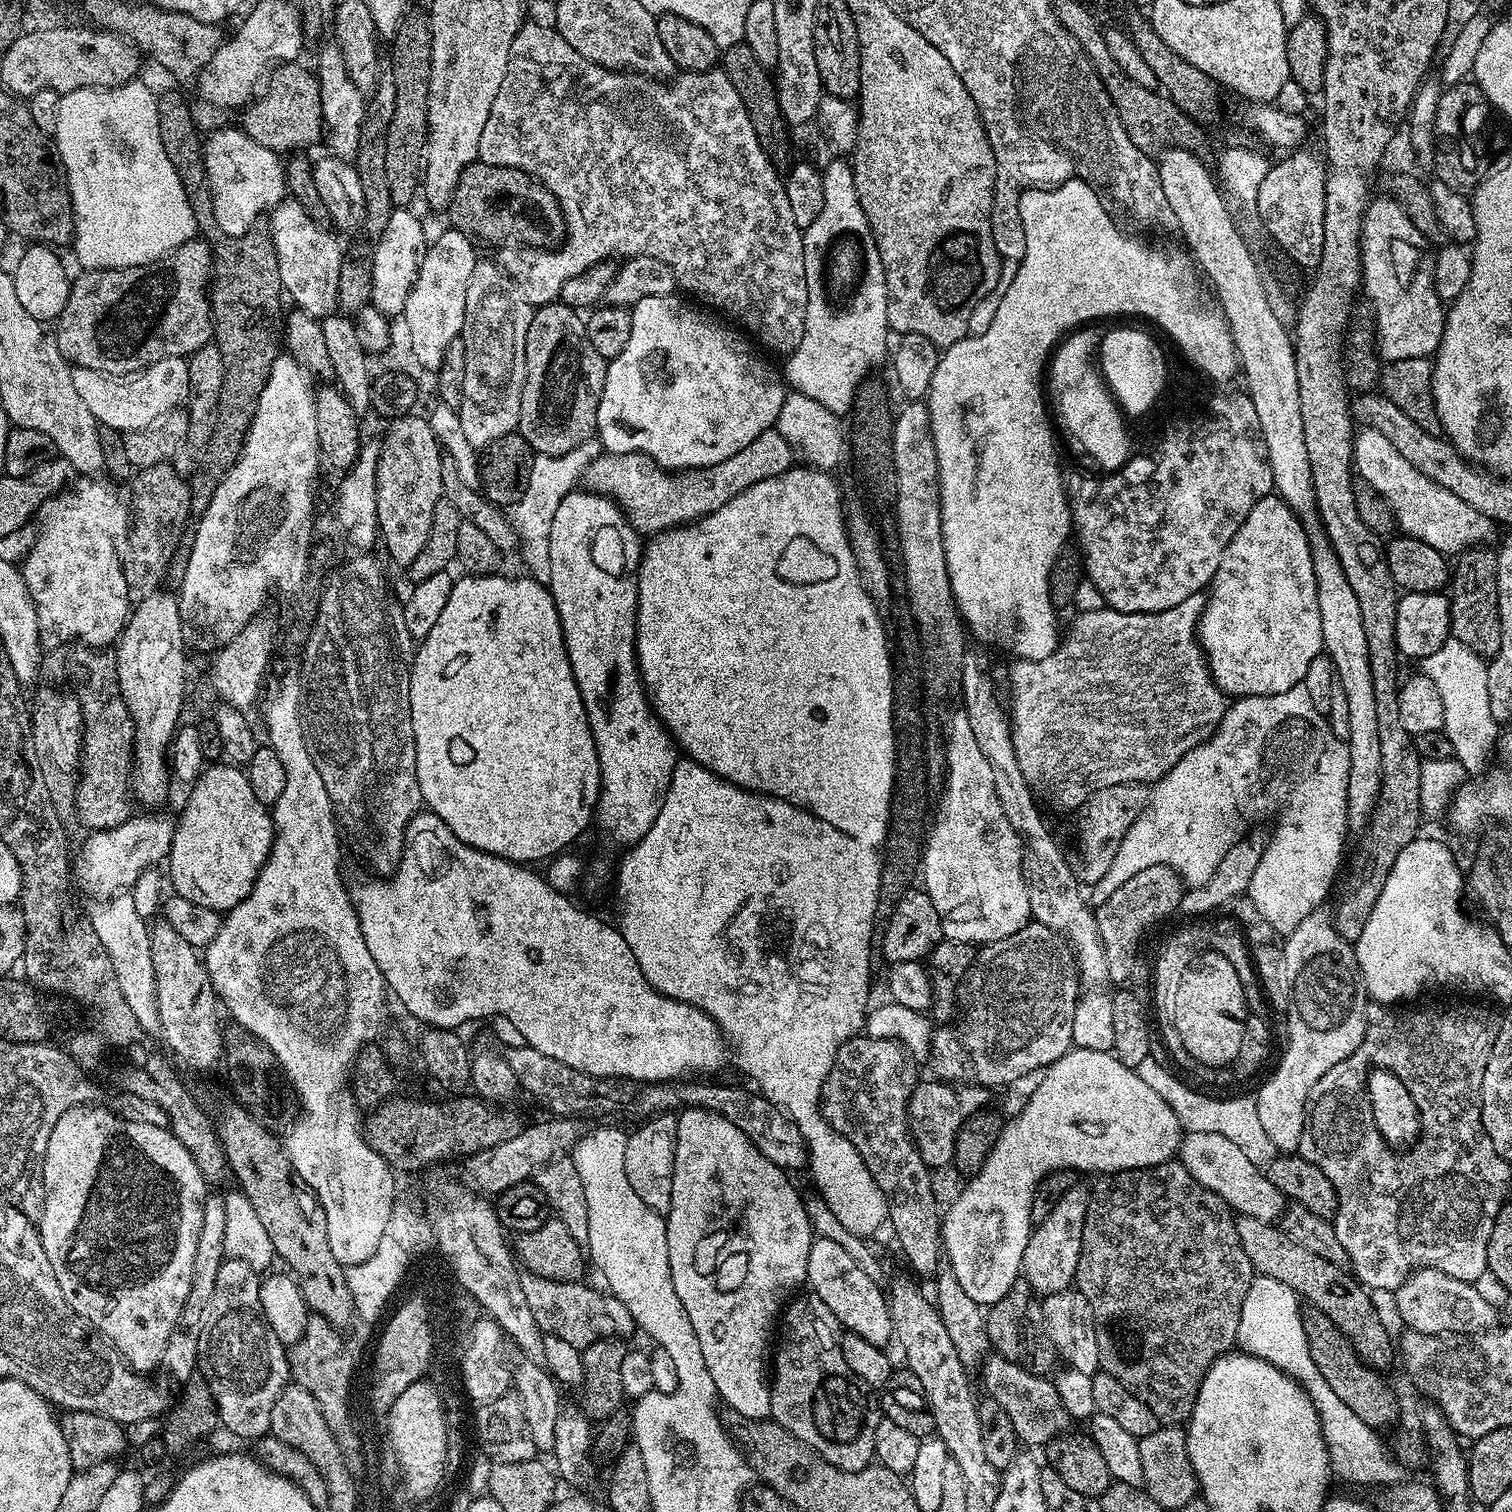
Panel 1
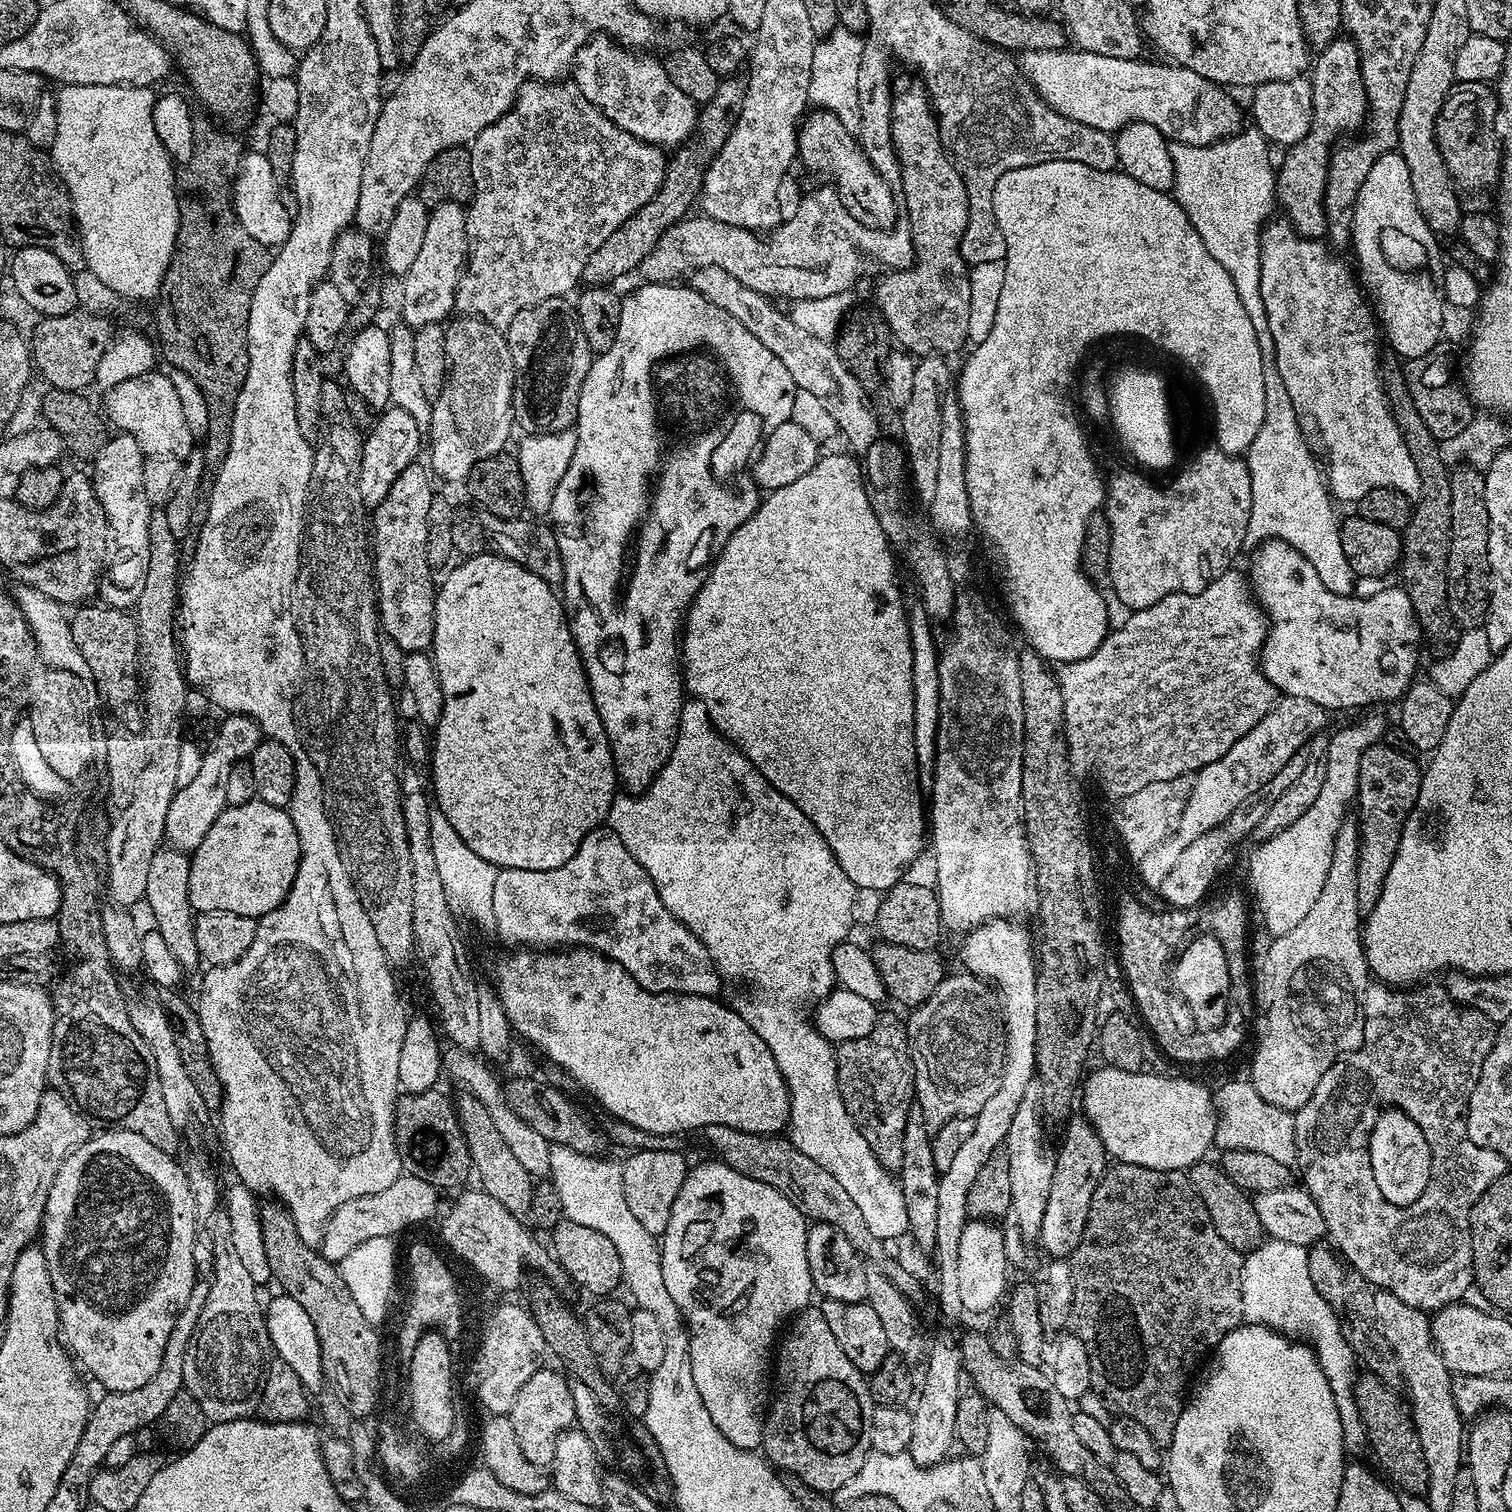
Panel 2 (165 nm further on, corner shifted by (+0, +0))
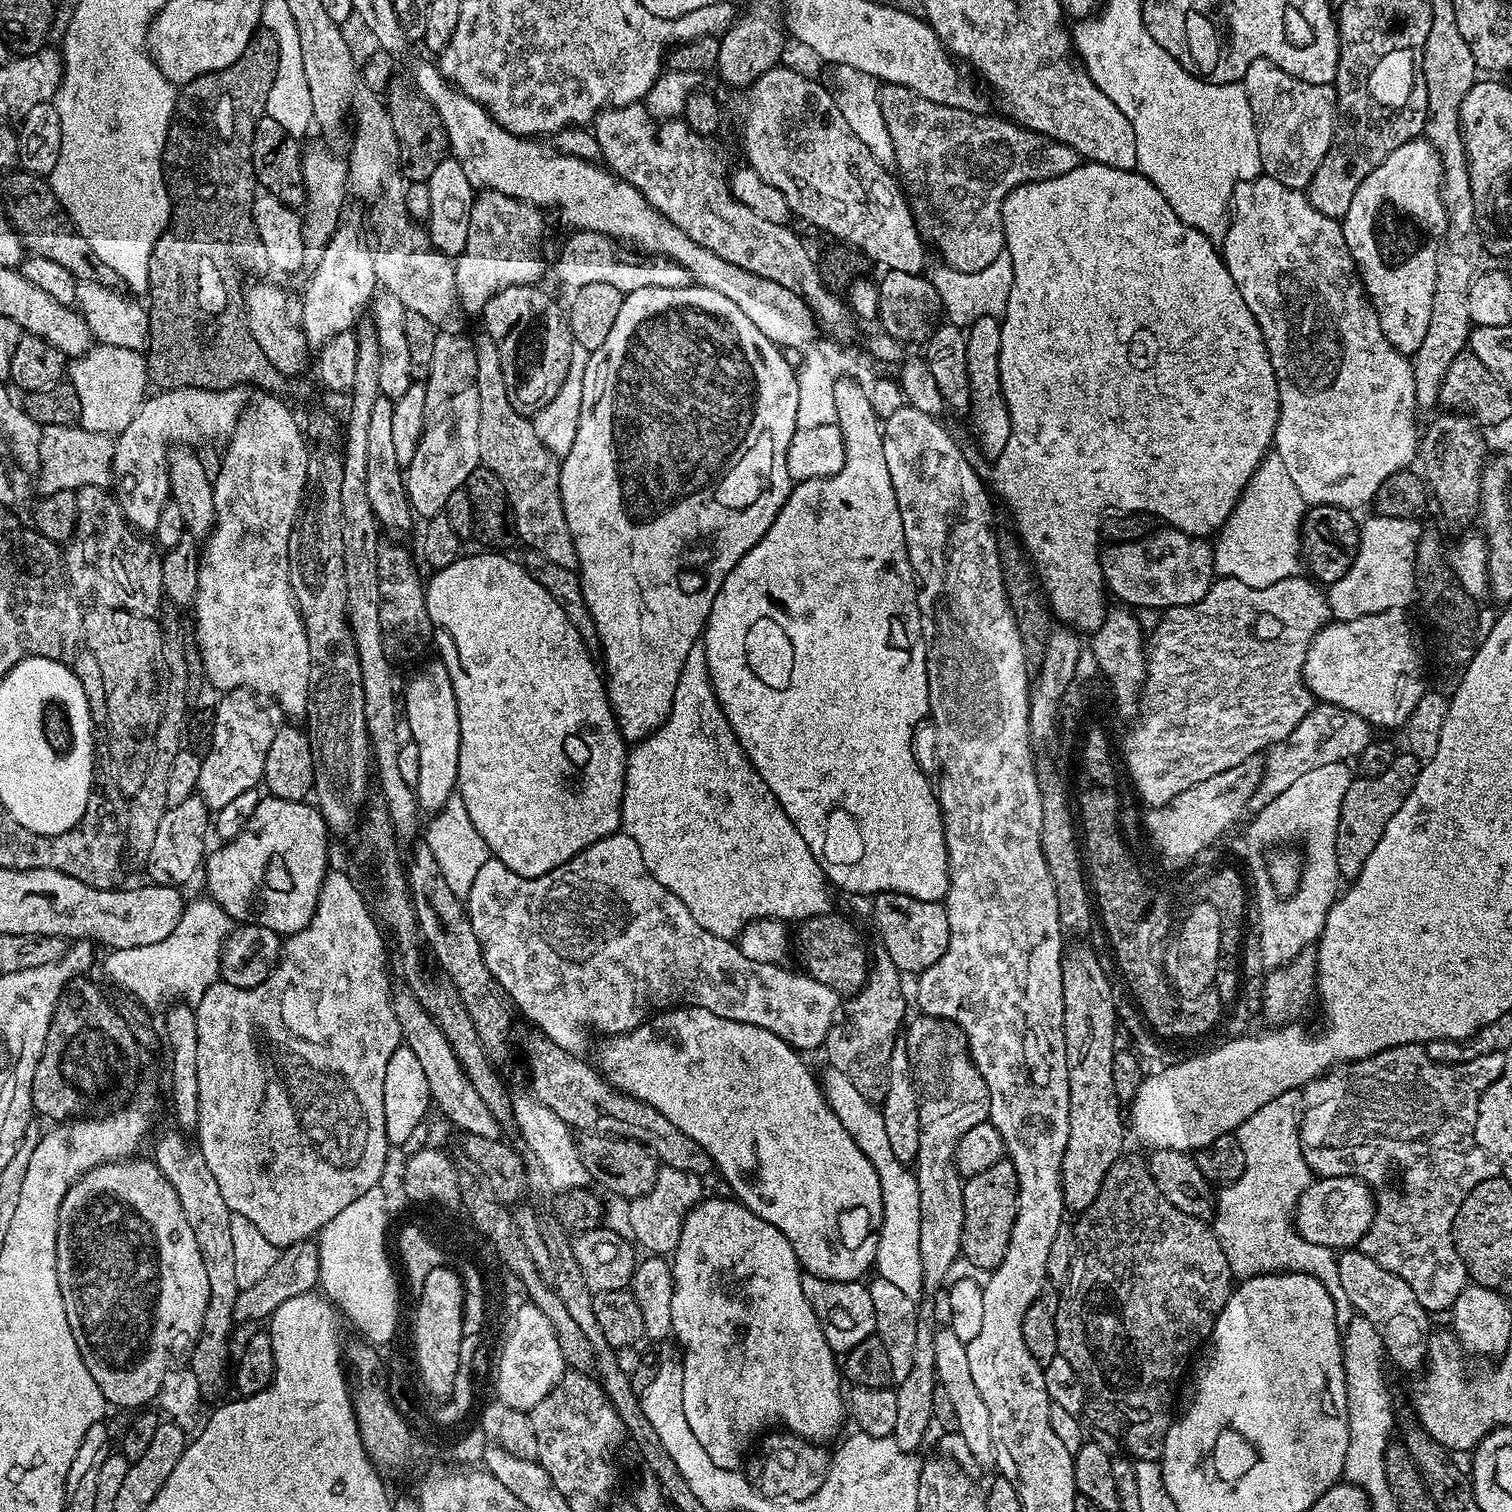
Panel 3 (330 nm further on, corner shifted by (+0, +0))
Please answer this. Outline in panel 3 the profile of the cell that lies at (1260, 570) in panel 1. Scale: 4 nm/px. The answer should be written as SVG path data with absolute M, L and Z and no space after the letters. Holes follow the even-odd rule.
M1403 608L1386 610L1382 614L1370 614L1353 620L1336 620L1324 625L1317 632L1304 659L1304 681L1308 684L1313 697L1325 704L1333 704L1346 710L1354 710L1371 724L1373 729L1399 729L1410 718L1418 698L1426 691L1424 672L1420 669L1420 652L1408 625L1409 613Z

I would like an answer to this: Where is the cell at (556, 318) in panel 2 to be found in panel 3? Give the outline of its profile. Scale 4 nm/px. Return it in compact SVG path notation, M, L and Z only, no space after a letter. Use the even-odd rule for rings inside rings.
M523 284L522 286L510 286L506 290L498 290L498 294L494 294L490 298L490 302L486 302L482 319L484 319L483 331L492 339L494 346L498 346L498 358L502 362L502 378L506 378L506 398L510 398L510 406L514 406L514 410L518 410L518 414L531 418L535 412L542 410L542 406L546 406L548 402L553 401L554 394L558 394L558 390L562 387L562 382L566 379L566 370L570 370L570 354L572 353L572 345L574 343L572 332L568 329L568 318L563 307L556 305L556 300L548 292L543 292L543 287L534 284Z

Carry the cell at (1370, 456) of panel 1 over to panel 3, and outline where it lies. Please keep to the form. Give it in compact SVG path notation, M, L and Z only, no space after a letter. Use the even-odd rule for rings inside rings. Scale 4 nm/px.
M1263 174L1255 180L1243 180L1234 186L1228 229L1222 241L1224 265L1230 270L1230 278L1234 278L1234 286L1246 298L1246 306L1250 306L1250 314L1258 322L1262 330L1262 338L1266 342L1268 357L1272 368L1276 371L1278 386L1278 402L1280 417L1276 423L1276 438L1274 450L1282 458L1286 466L1286 474L1290 474L1294 486L1298 486L1298 494L1302 494L1305 505L1329 504L1349 510L1357 510L1363 504L1371 505L1376 499L1378 486L1390 478L1390 474L1405 471L1408 464L1418 456L1418 428L1416 432L1416 395L1414 394L1414 370L1412 361L1407 355L1394 346L1382 334L1376 307L1372 305L1364 291L1364 283L1360 281L1360 271L1356 268L1354 258L1350 254L1350 246L1346 246L1344 225L1340 220L1330 218L1310 206L1307 195L1301 189L1282 186L1282 182L1274 182L1274 178Z

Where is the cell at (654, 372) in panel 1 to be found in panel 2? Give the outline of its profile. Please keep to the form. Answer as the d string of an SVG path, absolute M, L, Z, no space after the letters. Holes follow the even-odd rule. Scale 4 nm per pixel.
M641 283L641 288L637 292L632 292L629 296L625 295L622 300L622 314L618 322L618 334L614 346L610 346L610 350L599 353L593 359L590 370L586 374L586 382L582 382L582 394L578 398L578 414L576 415L576 437L578 438L578 446L574 450L574 458L570 458L570 466L566 466L566 474L562 474L562 482L558 482L558 490L554 490L554 502L550 513L550 527L558 538L558 550L562 554L562 566L564 567L564 583L562 585L562 603L565 612L568 613L568 625L572 631L572 637L576 639L576 648L580 651L580 661L584 663L584 672L588 676L588 685L592 691L594 698L594 706L598 710L598 718L602 718L602 726L606 730L606 738L610 742L610 750L612 751L612 761L616 767L616 778L621 785L624 784L629 793L639 794L645 788L649 788L654 782L654 778L662 770L662 766L666 766L666 762L670 758L670 754L674 750L674 742L676 736L680 733L680 711L686 699L686 689L682 679L682 625L686 619L688 607L692 604L692 599L698 594L698 590L704 585L705 575L714 559L714 553L726 546L726 542L734 534L734 530L738 530L738 526L742 526L742 522L746 522L746 518L750 518L754 514L754 510L759 506L762 496L755 487L739 488L736 485L736 475L740 471L749 467L750 461L757 455L758 449L761 447L762 441L767 433L773 432L778 426L782 426L782 422L792 419L792 411L794 410L794 398L797 394L797 386L794 378L790 378L790 373L786 371L786 366L782 366L782 362L770 350L766 350L766 346L762 346L762 342L758 342L758 338L754 338L754 334L750 334L750 330L746 330L746 326L742 326L742 322L738 322L738 318L734 318L730 314L726 314L726 310L722 310L718 306L714 306L714 302L710 302L702 295L701 292L695 292L690 286L679 288L680 284L673 283Z

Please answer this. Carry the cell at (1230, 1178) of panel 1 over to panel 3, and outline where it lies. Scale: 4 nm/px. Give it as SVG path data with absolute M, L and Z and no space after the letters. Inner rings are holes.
M1322 1176L1313 1179L1294 1209L1296 1232L1306 1242L1333 1250L1352 1250L1370 1230L1376 1217L1376 1197L1357 1176Z

